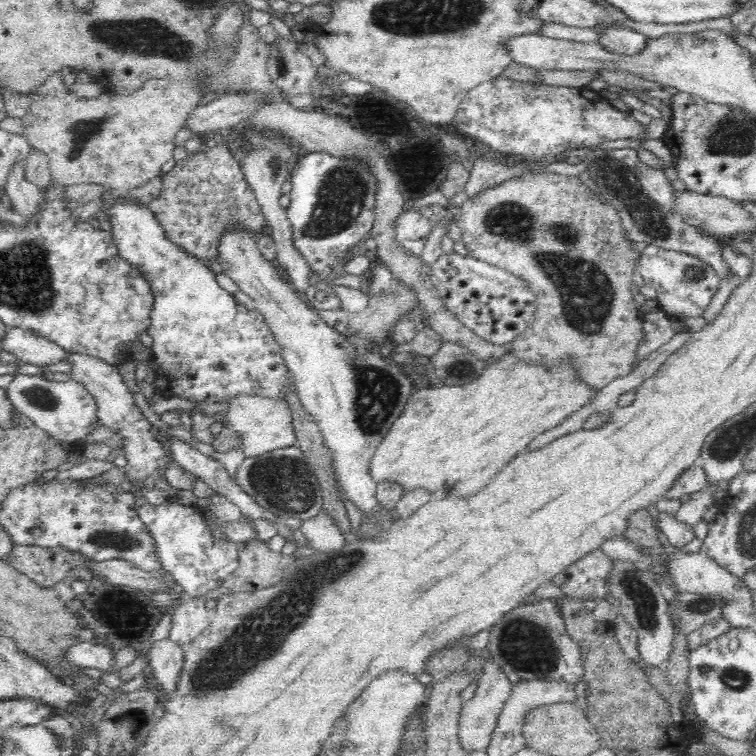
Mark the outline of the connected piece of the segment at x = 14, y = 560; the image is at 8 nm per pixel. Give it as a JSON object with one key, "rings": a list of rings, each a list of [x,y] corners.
{"rings":[[[13,544],[7,563],[34,582],[53,587],[64,580],[67,572],[88,558],[64,547],[44,548],[36,545]]]}

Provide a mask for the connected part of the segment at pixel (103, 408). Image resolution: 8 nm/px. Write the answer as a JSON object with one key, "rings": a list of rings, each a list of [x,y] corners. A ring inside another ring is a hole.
{"rings":[[[72,353],[68,360],[71,365],[71,379],[84,384],[84,387],[96,399],[100,426],[114,429],[122,438],[124,456],[128,460],[125,466],[125,477],[132,482],[146,480],[170,464],[163,444],[154,435],[152,425],[142,414],[134,401],[133,393],[124,383],[117,365],[108,364],[94,356]]]}

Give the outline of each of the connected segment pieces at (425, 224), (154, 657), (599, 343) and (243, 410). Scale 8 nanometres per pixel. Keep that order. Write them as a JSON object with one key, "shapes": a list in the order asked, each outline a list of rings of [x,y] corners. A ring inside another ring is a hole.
{"shapes":[[[[405,210],[396,220],[396,238],[410,255],[420,256],[424,252],[427,238],[433,229],[430,218],[420,211]]],[[[169,638],[154,642],[149,649],[149,666],[165,694],[174,694],[178,690],[180,672],[184,668],[183,649]]],[[[532,172],[524,173],[517,177],[508,177],[500,184],[494,185],[492,188],[484,189],[482,192],[476,193],[474,196],[468,197],[467,201],[458,207],[460,212],[455,219],[460,230],[463,231],[462,243],[468,250],[469,255],[486,261],[493,265],[500,265],[504,269],[522,276],[524,280],[528,281],[528,285],[532,287],[534,292],[538,293],[540,297],[540,304],[538,304],[537,318],[534,324],[530,326],[529,330],[524,332],[514,344],[511,344],[510,351],[515,356],[525,358],[531,364],[560,364],[566,362],[571,358],[575,362],[576,369],[578,369],[581,380],[588,382],[593,388],[602,390],[604,386],[610,384],[620,376],[628,376],[634,370],[631,366],[636,360],[636,350],[644,340],[644,330],[642,329],[642,315],[637,311],[632,298],[636,290],[632,284],[632,274],[634,274],[637,265],[637,256],[639,252],[632,250],[632,242],[627,240],[626,232],[622,228],[621,218],[617,210],[611,205],[602,200],[598,201],[592,193],[583,185],[579,183],[579,178],[576,175],[566,176],[564,174],[556,174],[556,172]]],[[[256,396],[237,397],[228,402],[228,408],[224,412],[225,423],[230,429],[240,433],[240,439],[244,443],[244,457],[251,458],[276,451],[277,449],[293,448],[297,446],[298,439],[294,432],[294,415],[286,401],[262,399]]]]}

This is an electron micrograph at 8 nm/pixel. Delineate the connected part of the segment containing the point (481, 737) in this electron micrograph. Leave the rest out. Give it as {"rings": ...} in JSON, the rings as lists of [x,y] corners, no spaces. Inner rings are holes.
{"rings":[[[491,657],[482,664],[482,676],[478,680],[474,696],[463,703],[459,714],[458,738],[464,752],[486,751],[491,741],[492,733],[497,725],[497,718],[504,706],[505,700],[510,696],[511,686],[503,668],[496,664]]]}

